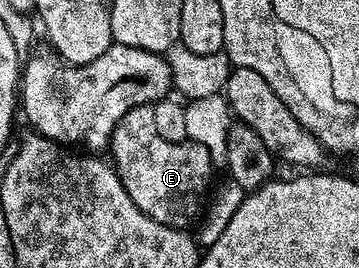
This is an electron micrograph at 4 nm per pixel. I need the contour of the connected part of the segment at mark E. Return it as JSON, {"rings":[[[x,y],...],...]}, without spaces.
{"rings":[[[140,104],[127,110],[115,126],[111,163],[127,194],[131,194],[131,202],[135,202],[143,214],[172,228],[188,229],[189,223],[202,215],[211,188],[209,183],[213,180],[213,156],[203,145],[191,139],[181,144],[167,142],[155,130],[153,104]]]}

